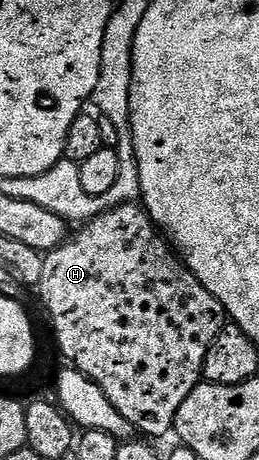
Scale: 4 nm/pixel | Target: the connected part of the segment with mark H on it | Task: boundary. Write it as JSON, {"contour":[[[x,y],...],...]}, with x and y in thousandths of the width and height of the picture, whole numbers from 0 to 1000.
{"contour":[[[552,443],[459,446],[417,454],[405,463],[359,472],[313,498],[324,500],[297,515],[290,509],[243,533],[228,533],[220,541],[205,541],[197,550],[181,552],[162,580],[162,607],[147,635],[154,635],[158,650],[170,652],[174,667],[185,670],[185,689],[201,696],[205,720],[216,722],[216,750],[232,757],[236,772],[263,783],[251,787],[274,789],[301,809],[324,811],[371,833],[409,865],[425,867],[444,891],[514,922],[529,943],[552,946],[560,952],[633,950],[645,941],[668,939],[687,885],[703,885],[703,876],[718,876],[718,859],[734,859],[734,850],[749,850],[749,841],[776,835],[795,763],[811,763],[811,746],[826,746],[826,737],[861,720],[873,704],[865,670],[857,659],[842,659],[842,650],[826,650],[826,641],[811,641],[811,633],[795,633],[795,624],[780,624],[780,615],[764,615],[757,600],[726,587],[726,578],[683,557],[660,530],[591,489]]]}

